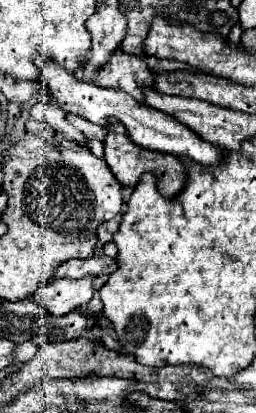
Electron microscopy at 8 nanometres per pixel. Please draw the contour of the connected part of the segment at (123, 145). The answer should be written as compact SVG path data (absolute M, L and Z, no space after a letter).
M112 119L112 121L108 121L108 135L106 135L106 139L104 139L104 159L106 159L106 163L108 163L108 167L110 167L110 171L114 173L114 177L122 183L122 185L126 185L126 187L136 187L138 185L138 181L140 181L140 177L142 177L142 173L154 173L154 177L156 177L156 185L158 185L158 191L166 197L166 199L174 199L176 195L180 195L180 191L184 189L184 185L186 185L186 181L188 181L188 173L186 173L186 165L180 161L180 157L172 157L170 153L156 153L156 151L150 151L150 149L140 149L138 145L134 145L130 139L128 139L128 135L126 135L126 131L124 131L124 127L116 121L116 119Z

